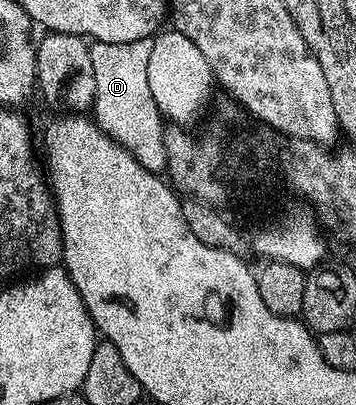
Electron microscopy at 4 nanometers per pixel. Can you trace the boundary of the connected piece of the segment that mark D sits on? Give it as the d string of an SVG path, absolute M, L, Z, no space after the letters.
M153 38L134 43L111 44L94 41L89 47L91 68L95 68L95 100L92 117L109 138L114 138L143 168L160 175L166 169L169 157L165 147L166 123L151 96L147 84L147 60L151 56Z

